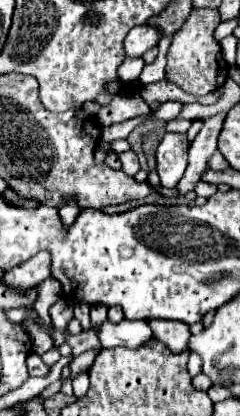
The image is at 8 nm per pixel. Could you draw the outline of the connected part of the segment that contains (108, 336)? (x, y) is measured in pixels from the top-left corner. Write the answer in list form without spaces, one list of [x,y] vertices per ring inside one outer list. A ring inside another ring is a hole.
[[[124,318],[118,324],[104,322],[100,326],[98,338],[100,338],[102,348],[116,348],[116,346],[140,348],[140,346],[148,344],[150,340],[154,340],[154,334],[152,334],[152,328],[148,322],[132,322],[132,320]]]

